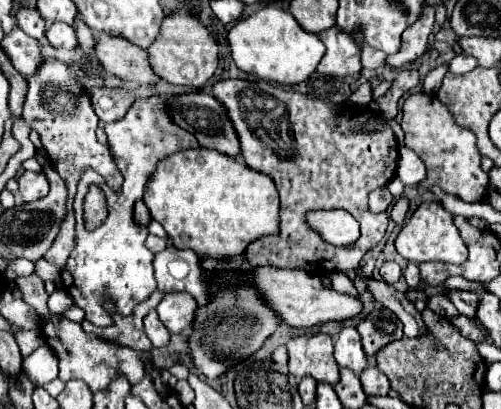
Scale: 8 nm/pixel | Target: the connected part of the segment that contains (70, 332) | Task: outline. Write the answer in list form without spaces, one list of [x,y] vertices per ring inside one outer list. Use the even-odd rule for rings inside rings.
[[[30,275],[30,277],[22,277],[16,281],[18,287],[22,289],[24,293],[24,301],[34,307],[38,314],[43,317],[43,324],[41,326],[41,332],[45,337],[46,343],[52,347],[52,351],[56,353],[58,361],[60,361],[60,379],[66,383],[70,379],[80,379],[84,381],[92,393],[96,391],[102,391],[110,385],[110,381],[114,381],[116,377],[124,377],[132,387],[138,385],[144,377],[146,377],[146,371],[144,371],[144,363],[140,361],[140,353],[126,347],[126,345],[120,345],[120,343],[114,343],[114,341],[108,341],[104,337],[98,337],[94,333],[88,333],[82,329],[80,323],[76,321],[70,321],[66,319],[64,315],[51,314],[47,301],[49,298],[46,289],[44,289],[44,281],[36,275]]]

